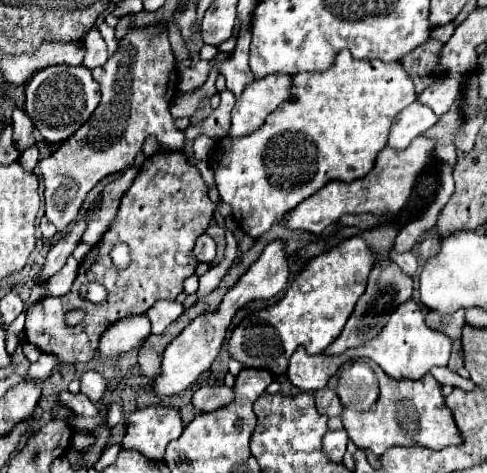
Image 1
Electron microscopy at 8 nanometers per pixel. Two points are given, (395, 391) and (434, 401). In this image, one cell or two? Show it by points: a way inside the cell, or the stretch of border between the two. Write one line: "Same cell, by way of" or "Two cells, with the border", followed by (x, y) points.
Same cell, by way of (418, 396)

